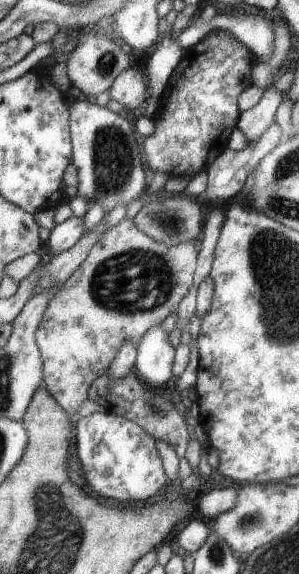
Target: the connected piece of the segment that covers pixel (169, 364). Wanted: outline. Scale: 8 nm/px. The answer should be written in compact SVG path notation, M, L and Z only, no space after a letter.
M161 324L153 326L137 345L135 370L148 384L160 389L173 375L176 349Z

